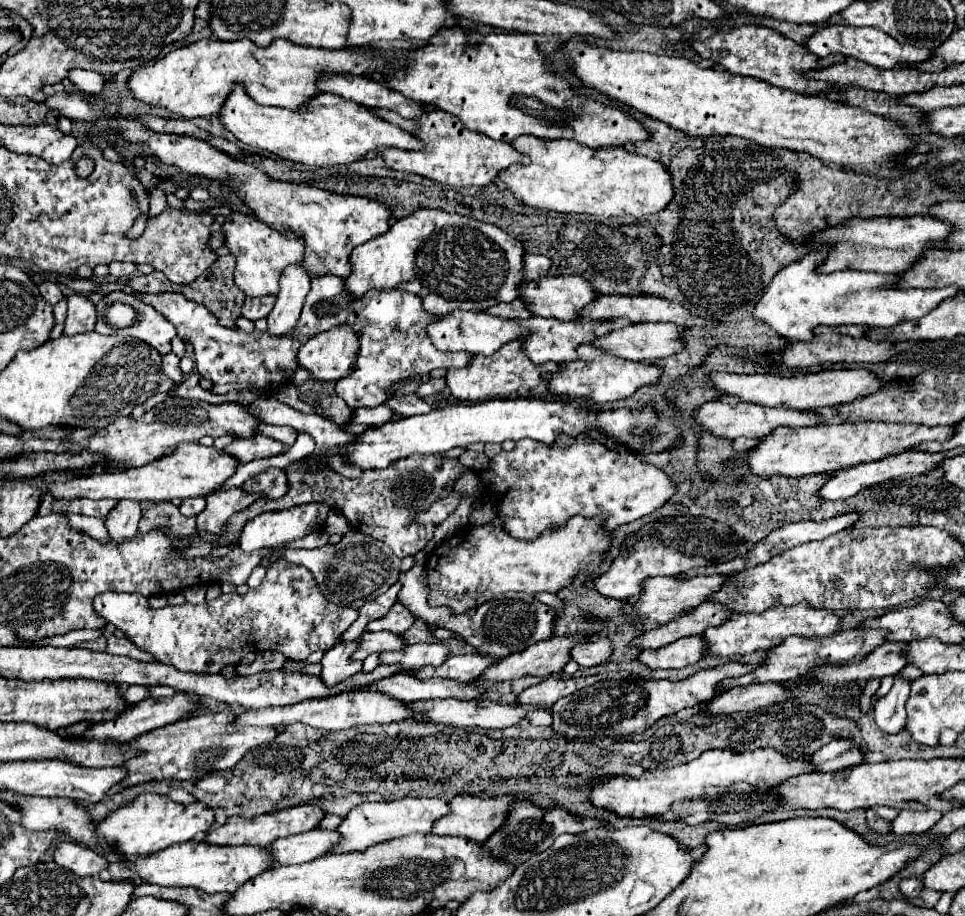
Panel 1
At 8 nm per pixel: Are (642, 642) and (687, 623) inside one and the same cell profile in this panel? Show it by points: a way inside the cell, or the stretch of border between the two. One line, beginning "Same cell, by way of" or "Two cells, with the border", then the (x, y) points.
Same cell, by way of (664, 639)

